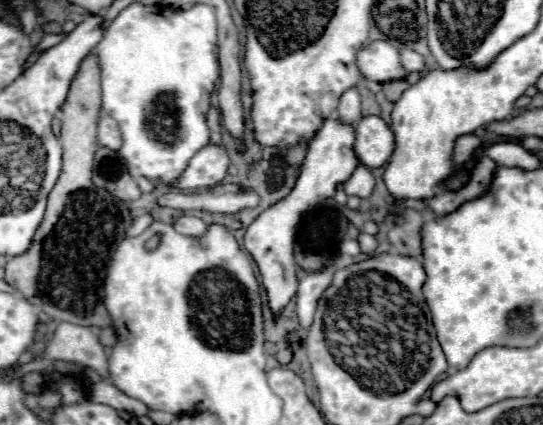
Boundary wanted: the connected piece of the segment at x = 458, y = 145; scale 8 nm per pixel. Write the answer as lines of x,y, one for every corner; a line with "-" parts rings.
474,134
460,136
460,138
454,142
452,162
454,162
454,164
464,164
464,162
468,162
478,146
480,146
480,138
478,138
478,136
474,136

